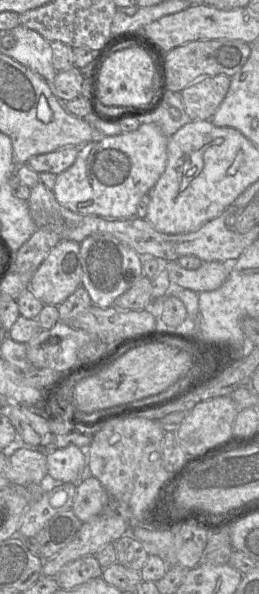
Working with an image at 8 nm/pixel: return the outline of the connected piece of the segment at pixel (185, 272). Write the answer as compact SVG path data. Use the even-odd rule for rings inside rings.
M177 261L163 262L163 267L173 285L197 293L218 289L229 276L229 266L219 261L203 262L196 270L185 269Z

